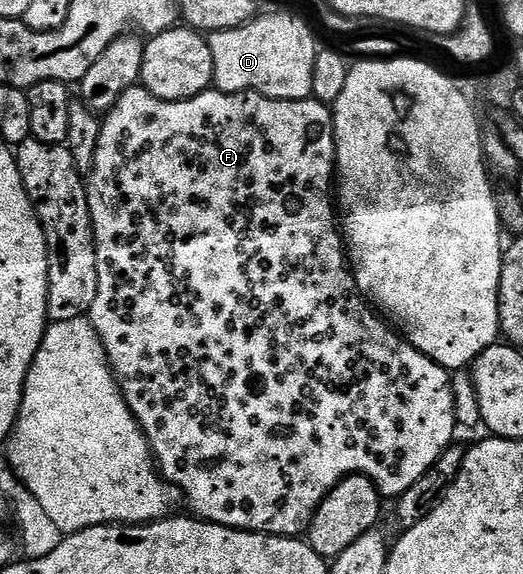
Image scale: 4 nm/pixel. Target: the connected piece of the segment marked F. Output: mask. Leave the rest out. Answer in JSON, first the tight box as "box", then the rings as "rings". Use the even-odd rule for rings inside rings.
{"box":[86,84,459,537],"rings":[[[137,84],[128,91],[124,91],[124,95],[120,95],[120,99],[112,106],[110,112],[105,114],[102,121],[100,143],[96,147],[96,159],[86,181],[86,198],[92,215],[94,246],[98,260],[98,294],[96,303],[92,303],[88,316],[94,324],[95,331],[100,335],[110,369],[122,389],[132,415],[137,419],[138,426],[142,428],[142,434],[148,439],[150,452],[154,454],[162,476],[168,484],[180,491],[185,504],[186,501],[190,504],[189,512],[195,518],[211,521],[213,525],[226,525],[230,529],[245,529],[252,533],[268,533],[276,537],[298,537],[307,532],[318,505],[329,495],[331,489],[336,488],[345,477],[355,475],[369,477],[377,485],[378,492],[383,498],[397,499],[404,491],[408,491],[408,487],[412,487],[412,483],[416,483],[416,479],[420,479],[434,467],[443,451],[450,448],[455,440],[454,429],[459,428],[454,410],[454,382],[451,370],[440,367],[435,361],[428,359],[428,355],[416,351],[416,347],[409,345],[381,316],[374,317],[375,310],[367,304],[358,291],[358,285],[354,282],[354,274],[348,268],[348,258],[344,252],[340,225],[336,220],[336,205],[332,200],[332,186],[336,181],[335,155],[334,114],[331,106],[322,105],[313,99],[277,101],[249,91],[245,93],[207,91],[187,101],[165,101],[156,99],[156,95],[152,95],[142,88],[141,84]]]}

